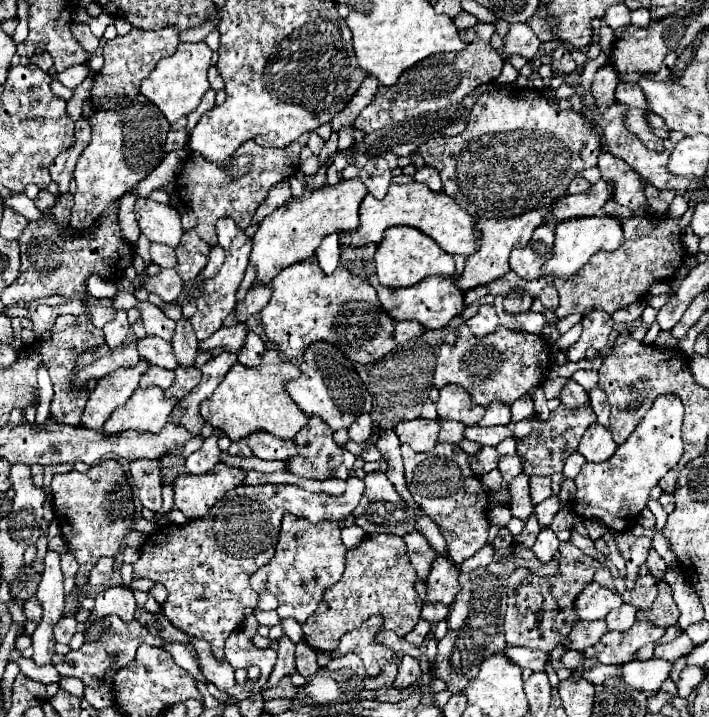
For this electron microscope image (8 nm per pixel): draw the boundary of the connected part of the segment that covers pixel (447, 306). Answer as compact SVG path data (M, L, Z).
M428 276L428 280L422 280L420 284L414 284L410 288L384 288L376 286L378 298L386 312L394 320L420 320L424 328L442 328L446 326L454 316L462 314L464 306L464 292L456 284L452 276Z

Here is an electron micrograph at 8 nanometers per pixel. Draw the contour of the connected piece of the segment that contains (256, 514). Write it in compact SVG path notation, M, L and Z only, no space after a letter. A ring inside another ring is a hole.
M352 476L346 482L346 492L342 496L330 496L330 494L314 494L306 492L298 486L290 484L258 484L258 486L238 486L220 498L204 518L190 520L186 524L168 524L160 528L156 534L148 536L144 540L144 546L140 550L140 558L134 562L134 578L150 578L154 582L164 584L168 590L168 600L162 606L162 612L166 618L182 632L204 638L210 646L212 652L218 660L224 658L224 642L226 638L240 626L244 618L244 608L256 606L258 594L250 588L250 574L254 574L258 568L268 564L274 556L276 548L276 538L280 532L280 520L282 516L294 514L298 518L306 518L308 522L320 522L320 520L330 520L330 522L342 522L356 504L360 502L364 492L364 482Z

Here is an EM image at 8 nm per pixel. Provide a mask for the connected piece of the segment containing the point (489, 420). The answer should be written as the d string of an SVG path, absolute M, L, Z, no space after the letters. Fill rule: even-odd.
M496 400L486 408L486 416L478 422L478 426L504 426L510 424L510 418L510 406Z

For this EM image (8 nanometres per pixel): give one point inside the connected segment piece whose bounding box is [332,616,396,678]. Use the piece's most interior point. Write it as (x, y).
(362, 641)

